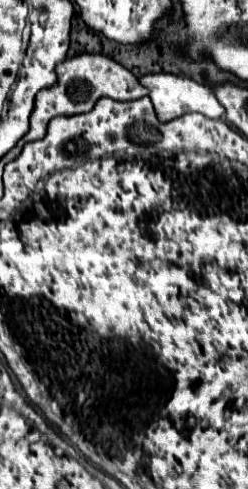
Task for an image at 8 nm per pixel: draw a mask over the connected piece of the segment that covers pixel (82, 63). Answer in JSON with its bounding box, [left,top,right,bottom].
[21,53,149,143]

